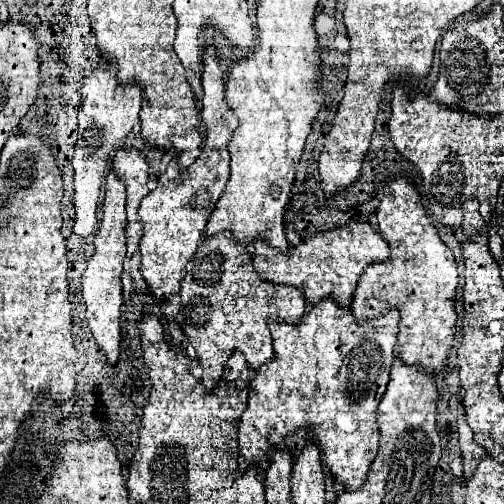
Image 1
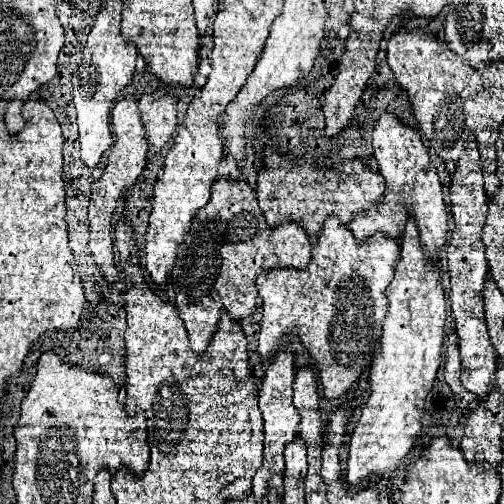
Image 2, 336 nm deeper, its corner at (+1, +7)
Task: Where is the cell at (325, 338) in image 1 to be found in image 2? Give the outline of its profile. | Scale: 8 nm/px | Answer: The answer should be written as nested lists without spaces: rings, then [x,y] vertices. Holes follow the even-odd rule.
[[[325,218],[305,270],[275,268],[257,276],[257,290],[263,298],[261,360],[269,362],[273,358],[283,334],[299,334],[301,344],[315,358],[325,398],[333,400],[347,394],[379,348],[381,324],[387,314],[385,290],[393,280],[397,260],[399,242],[387,234],[375,232],[375,236],[357,242],[339,218]]]

